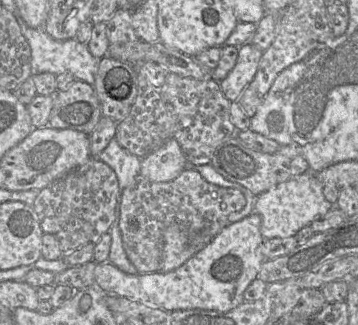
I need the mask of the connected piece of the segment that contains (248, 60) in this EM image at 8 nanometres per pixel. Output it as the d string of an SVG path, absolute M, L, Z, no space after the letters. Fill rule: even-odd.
M252 43L239 47L238 58L233 69L219 82L224 96L231 102L236 101L253 80L263 51Z

